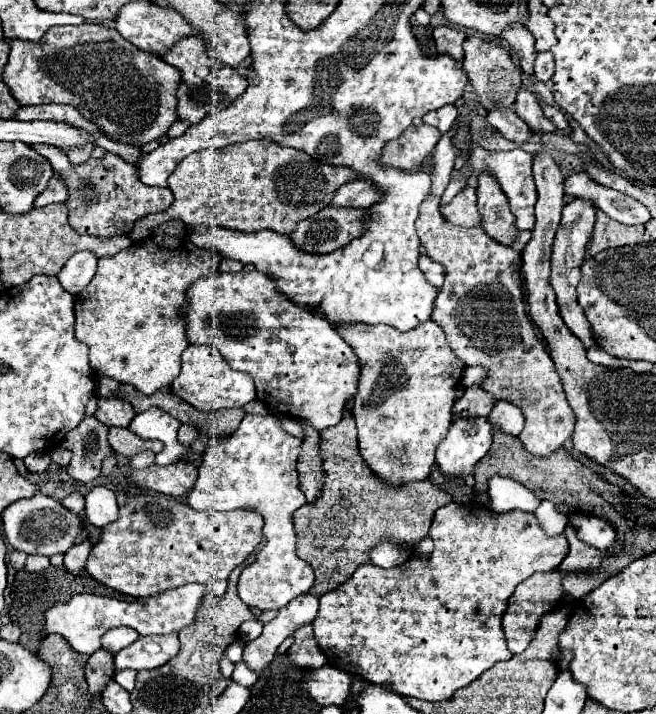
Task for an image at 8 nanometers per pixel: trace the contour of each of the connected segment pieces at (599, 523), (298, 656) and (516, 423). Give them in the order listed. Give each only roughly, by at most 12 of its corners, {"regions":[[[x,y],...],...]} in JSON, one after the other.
{"regions":[[[574,513],[578,537],[596,549],[616,541],[614,525],[588,513]],[[312,625],[292,633],[288,651],[298,667],[320,667],[326,663]],[[498,401],[488,421],[510,435],[520,435],[524,415],[510,401]]]}

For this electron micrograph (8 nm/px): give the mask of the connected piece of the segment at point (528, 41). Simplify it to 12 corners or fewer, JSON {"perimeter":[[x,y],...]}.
{"perimeter":[[510,25],[502,39],[514,47],[520,67],[534,75],[534,37],[524,25]]}

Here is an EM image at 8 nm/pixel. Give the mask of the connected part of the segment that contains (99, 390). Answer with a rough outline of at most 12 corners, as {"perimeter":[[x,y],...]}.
{"perimeter":[[96,377],[96,395],[110,397],[118,381],[110,377]]}

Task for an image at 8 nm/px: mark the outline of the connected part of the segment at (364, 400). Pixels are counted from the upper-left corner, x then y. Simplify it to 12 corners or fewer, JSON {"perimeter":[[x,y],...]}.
{"perimeter":[[342,325],[388,485],[428,479],[466,365],[444,329]]}

